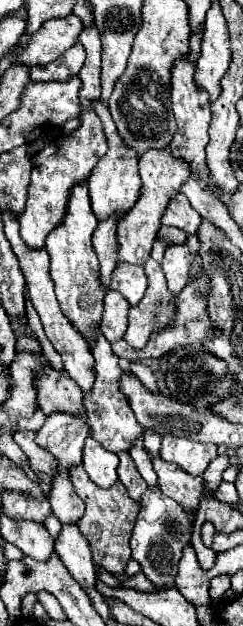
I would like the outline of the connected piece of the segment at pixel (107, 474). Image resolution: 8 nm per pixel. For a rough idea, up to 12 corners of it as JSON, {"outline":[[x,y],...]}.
{"outline":[[93,437],[83,449],[83,467],[103,489],[115,485],[119,457]]}

